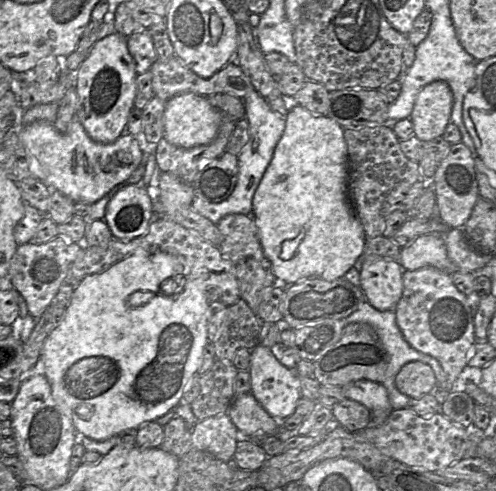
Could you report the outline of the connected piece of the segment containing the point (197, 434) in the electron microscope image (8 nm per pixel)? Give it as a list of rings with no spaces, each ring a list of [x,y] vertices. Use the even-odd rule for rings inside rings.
[[[228,413],[198,420],[191,432],[192,447],[223,462],[233,462],[240,432]]]

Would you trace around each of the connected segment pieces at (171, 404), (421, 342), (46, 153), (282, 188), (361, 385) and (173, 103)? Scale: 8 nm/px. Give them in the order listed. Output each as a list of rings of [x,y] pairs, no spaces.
[[[136,250],[132,255],[109,268],[85,276],[76,286],[63,320],[46,338],[41,355],[44,361],[44,375],[51,386],[52,395],[64,413],[71,418],[78,433],[93,440],[103,441],[125,429],[139,429],[142,425],[156,421],[178,406],[185,387],[202,364],[204,349],[208,343],[207,311],[209,303],[201,282],[194,276],[194,269],[189,271],[185,278],[182,292],[170,292],[168,288],[169,283],[176,283],[183,276],[183,267],[175,256],[163,252]]]
[[[432,266],[403,272],[403,293],[394,311],[405,340],[416,350],[436,358],[446,373],[446,386],[438,388],[439,396],[450,392],[467,366],[475,336],[470,298],[454,285],[450,273]]]
[[[74,118],[65,132],[59,132],[53,123],[37,120],[24,125],[18,138],[29,156],[29,169],[33,177],[45,183],[51,190],[58,190],[74,202],[93,204],[113,187],[127,180],[142,162],[141,143],[137,136],[130,135],[126,127],[114,142],[103,144],[92,140],[81,122]]]
[[[299,105],[292,108],[286,114],[284,133],[275,147],[273,157],[261,178],[252,200],[252,218],[258,229],[259,241],[265,257],[271,263],[272,271],[276,278],[281,279],[288,284],[294,284],[299,280],[307,278],[319,278],[325,281],[334,281],[338,278],[342,278],[357,261],[361,262],[361,257],[364,253],[366,244],[366,237],[361,222],[356,216],[348,197],[348,171],[349,159],[347,143],[344,137],[344,128],[327,115],[313,114]]]
[[[359,380],[342,388],[345,398],[357,401],[367,407],[372,417],[388,418],[393,408],[386,388],[378,382]]]
[[[188,92],[166,101],[163,121],[164,139],[175,146],[192,148],[207,145],[216,138],[222,122],[222,113],[210,104],[207,97]]]

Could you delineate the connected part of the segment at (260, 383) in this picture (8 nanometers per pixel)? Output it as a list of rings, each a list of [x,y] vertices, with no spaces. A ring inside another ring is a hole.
[[[258,343],[250,352],[251,393],[275,420],[284,421],[295,412],[302,397],[299,378],[294,370],[280,363],[271,348]]]

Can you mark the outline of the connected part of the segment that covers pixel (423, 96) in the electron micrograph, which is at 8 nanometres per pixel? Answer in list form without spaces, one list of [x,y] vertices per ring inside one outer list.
[[[441,80],[431,82],[418,93],[409,117],[414,135],[422,142],[442,136],[451,122],[453,93]]]

